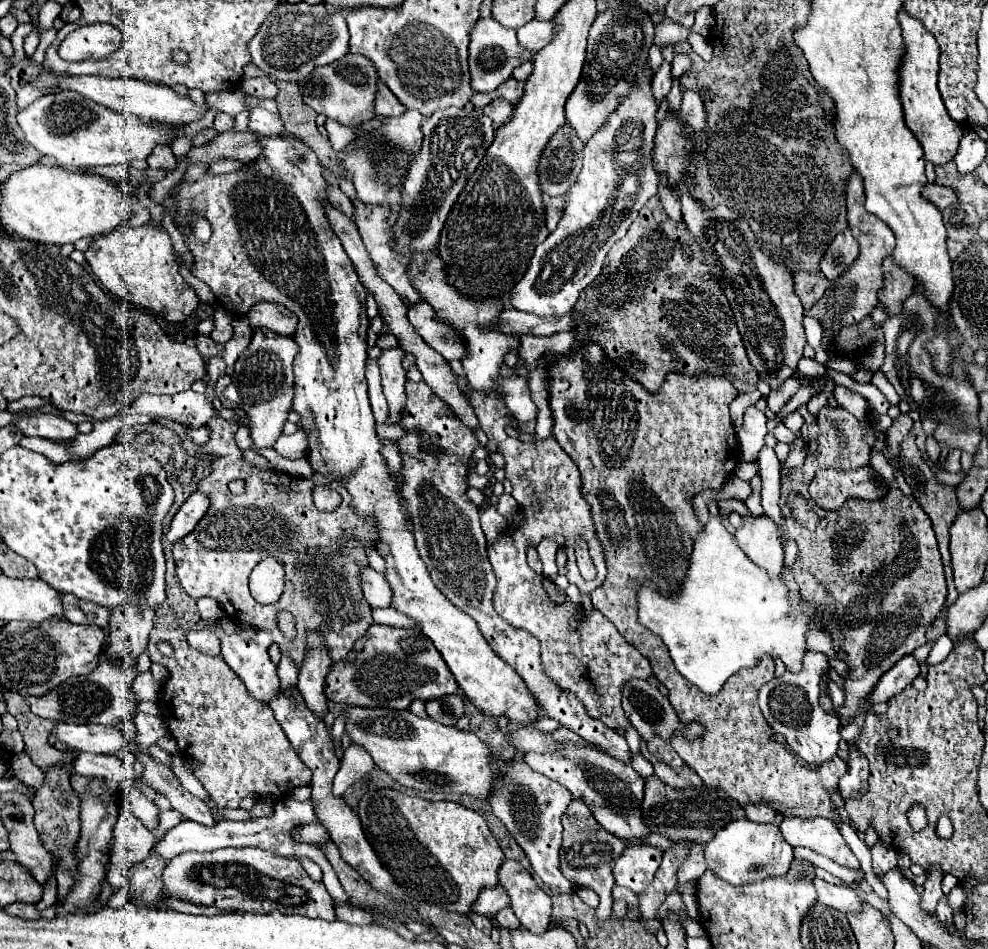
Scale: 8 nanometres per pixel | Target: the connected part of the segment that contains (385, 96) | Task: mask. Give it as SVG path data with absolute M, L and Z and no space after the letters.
M379 80L375 94L375 114L377 116L399 116L403 114L403 104L393 96L393 92Z

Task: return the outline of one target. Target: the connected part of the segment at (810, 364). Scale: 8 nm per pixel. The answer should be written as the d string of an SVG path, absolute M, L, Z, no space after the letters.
M801 358L797 370L803 372L803 374L807 374L807 376L821 376L821 374L825 374L825 368L819 362L809 360L809 358Z

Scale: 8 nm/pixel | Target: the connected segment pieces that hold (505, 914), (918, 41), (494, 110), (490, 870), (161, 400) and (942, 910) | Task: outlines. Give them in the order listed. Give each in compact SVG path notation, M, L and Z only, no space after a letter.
M511 908L501 910L495 918L497 918L497 922L499 922L499 926L501 926L501 928L507 928L507 930L521 928L521 924L519 924L519 920L517 920L517 916L513 914L513 910L511 910Z
M899 10L897 18L899 18L903 40L905 40L905 54L899 64L899 100L903 104L905 124L919 140L925 152L925 158L933 162L935 166L945 164L955 156L965 128L959 122L951 120L941 100L941 94L937 90L939 42L935 40L935 36L931 36L931 32L927 32L927 28L923 28L919 20L913 20L913 16L909 16L905 10Z
M497 100L495 102L495 106L491 104L491 108L489 106L485 106L485 110L489 112L489 118L495 122L495 124L503 124L503 122L507 122L509 120L509 116L511 116L511 110L513 110L513 106L507 102L507 100Z
M391 788L367 792L357 814L381 864L401 888L413 890L423 902L469 914L479 892L497 884L505 856L481 814L455 802L431 802L397 794Z
M187 390L175 396L141 394L131 404L129 412L123 414L123 422L125 426L139 426L153 422L155 418L167 418L179 424L187 424L189 428L199 428L215 416L217 412L213 408L213 402L205 394Z
M945 896L939 900L939 906L937 906L937 920L939 920L941 924L945 924L949 932L955 932L955 928L953 928L953 914L951 914L951 908L949 908Z

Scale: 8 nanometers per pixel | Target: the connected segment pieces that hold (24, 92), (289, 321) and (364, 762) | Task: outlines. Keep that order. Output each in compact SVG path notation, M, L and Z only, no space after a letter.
M25 84L23 88L17 90L17 108L19 108L19 110L21 110L21 108L27 108L27 106L33 104L39 96L41 96L39 90L35 90L35 88L31 88L29 84Z
M259 302L247 312L251 328L269 328L279 334L293 336L297 328L297 318L291 310L275 302Z
M351 744L347 750L345 750L345 756L341 760L341 768L339 772L335 774L335 780L333 780L333 794L335 796L343 796L343 792L355 784L357 780L361 780L365 774L369 774L373 770L373 760L371 756L361 748L361 746L355 746Z

